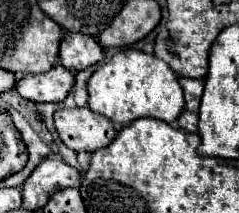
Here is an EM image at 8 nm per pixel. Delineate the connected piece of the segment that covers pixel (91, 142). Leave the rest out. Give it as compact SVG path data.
M60 108L54 112L54 126L60 140L74 152L100 150L118 134L114 122L90 108Z

